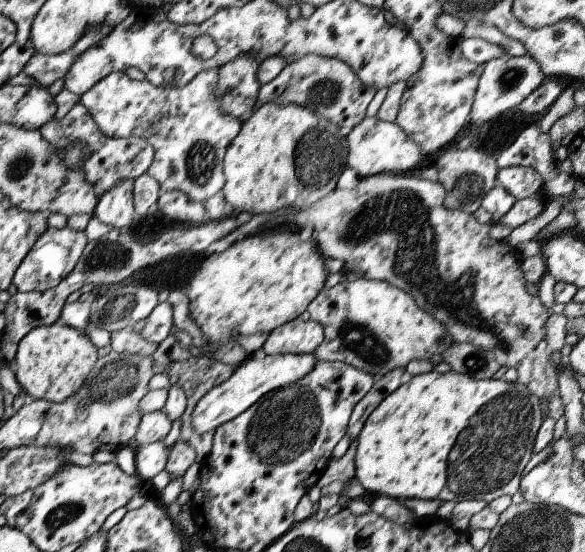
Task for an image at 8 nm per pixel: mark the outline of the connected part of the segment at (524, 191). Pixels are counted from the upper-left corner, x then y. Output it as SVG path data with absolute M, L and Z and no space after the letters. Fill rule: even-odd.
M506 167L498 171L496 179L516 200L538 197L543 192L543 179L534 167Z

